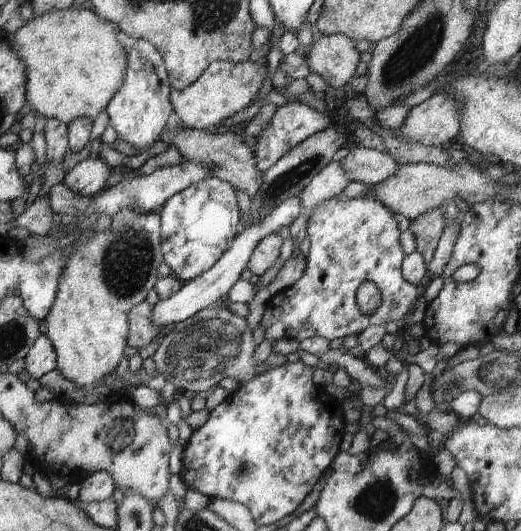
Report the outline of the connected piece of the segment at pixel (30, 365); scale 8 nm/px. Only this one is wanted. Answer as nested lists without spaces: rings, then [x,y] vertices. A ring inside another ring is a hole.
[[[40,334],[36,338],[24,361],[25,369],[36,380],[57,368],[56,350],[46,335]]]

